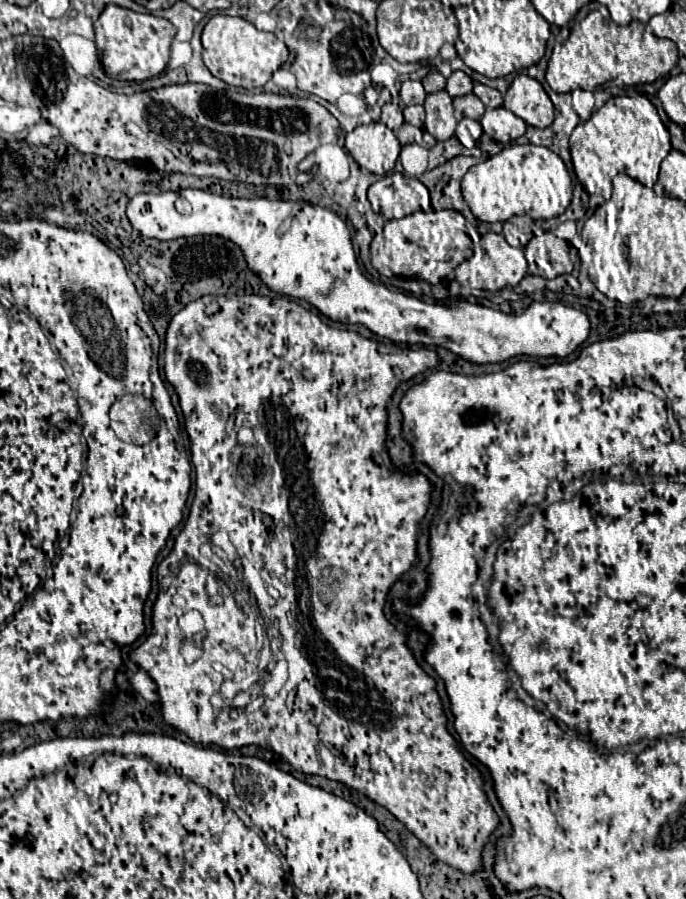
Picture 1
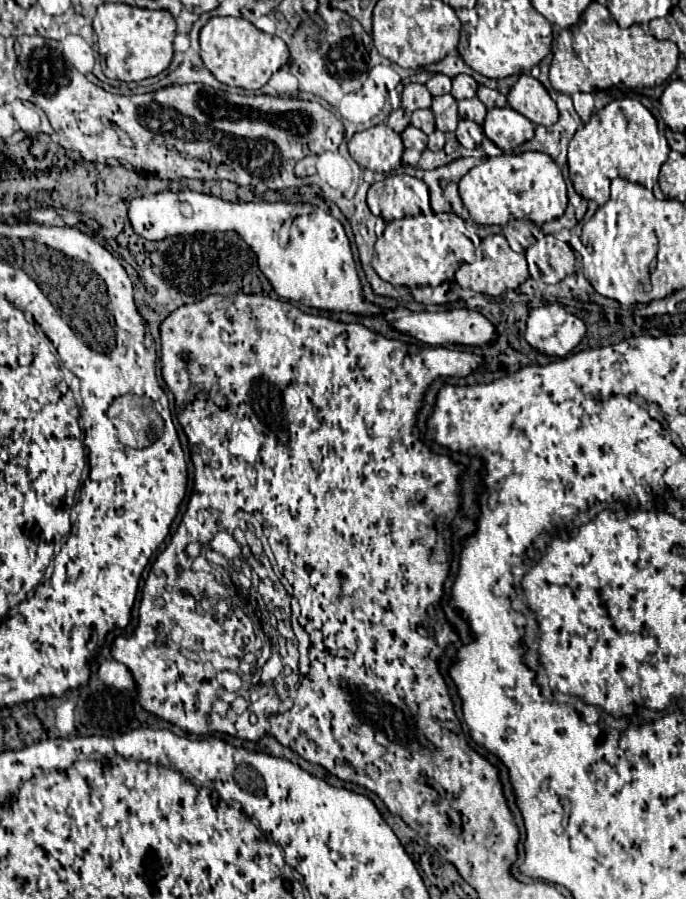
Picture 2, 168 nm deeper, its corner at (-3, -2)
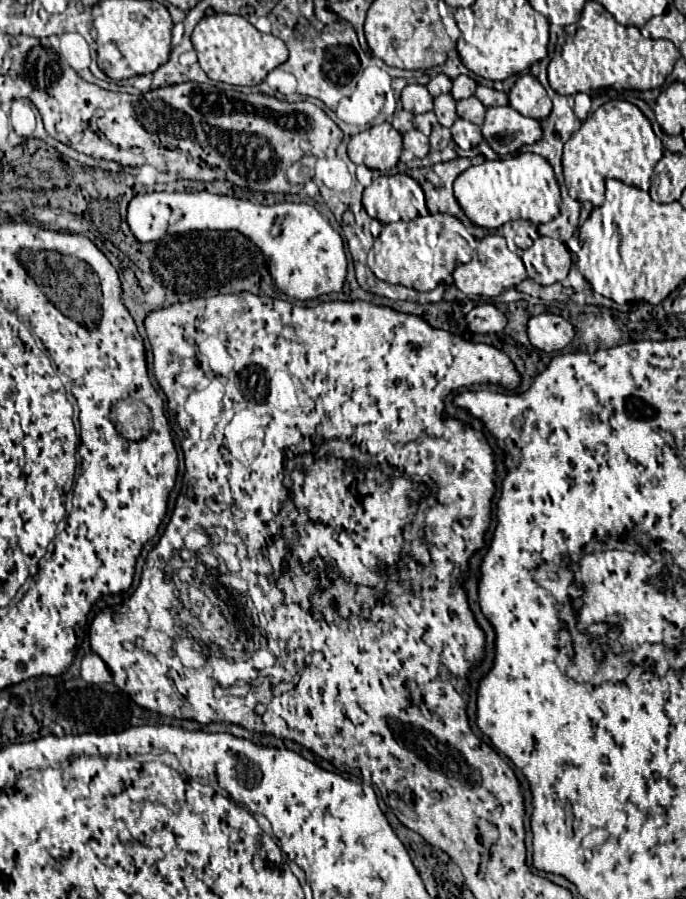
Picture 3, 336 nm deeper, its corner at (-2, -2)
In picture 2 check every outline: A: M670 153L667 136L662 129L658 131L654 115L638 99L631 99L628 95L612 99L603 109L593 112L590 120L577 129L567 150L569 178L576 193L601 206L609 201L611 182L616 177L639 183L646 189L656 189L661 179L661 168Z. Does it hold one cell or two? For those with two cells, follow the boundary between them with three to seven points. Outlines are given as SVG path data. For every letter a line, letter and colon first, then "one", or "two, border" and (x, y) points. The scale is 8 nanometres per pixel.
A: one

